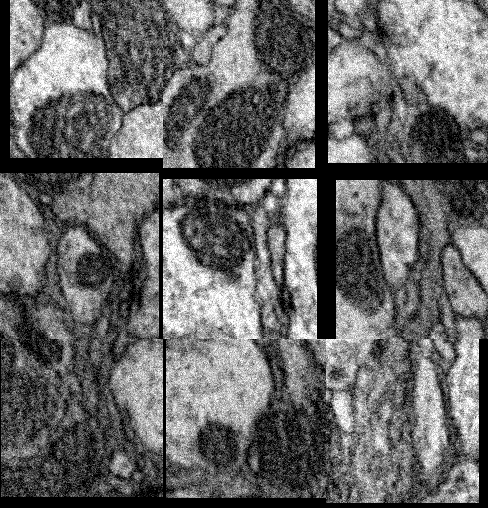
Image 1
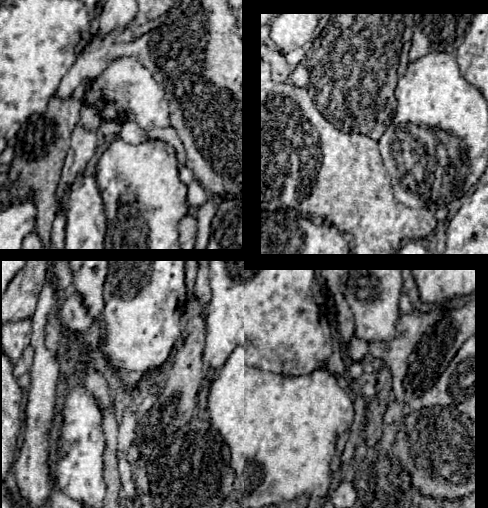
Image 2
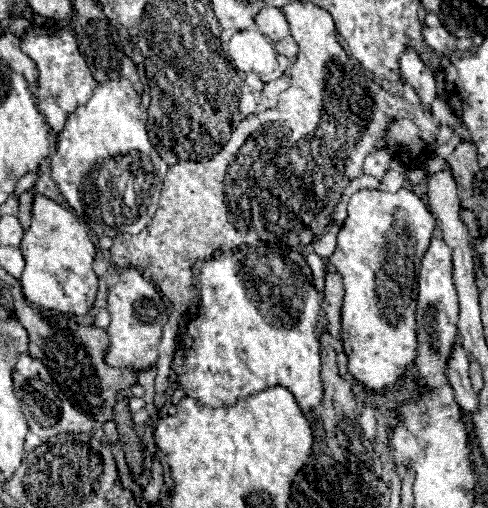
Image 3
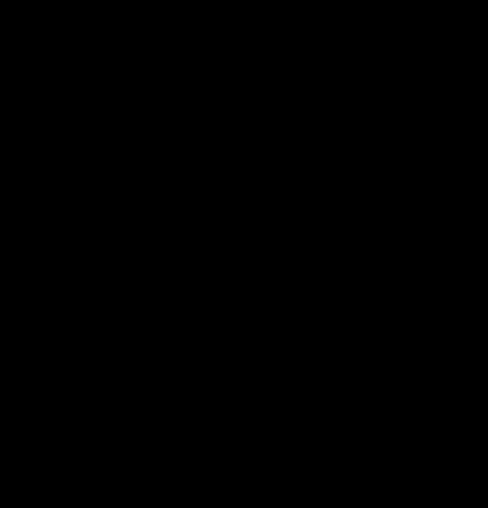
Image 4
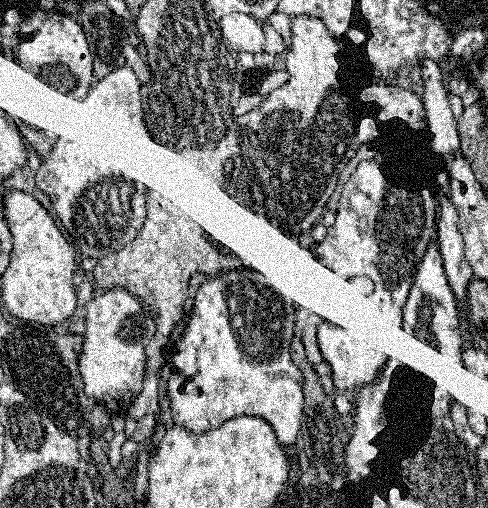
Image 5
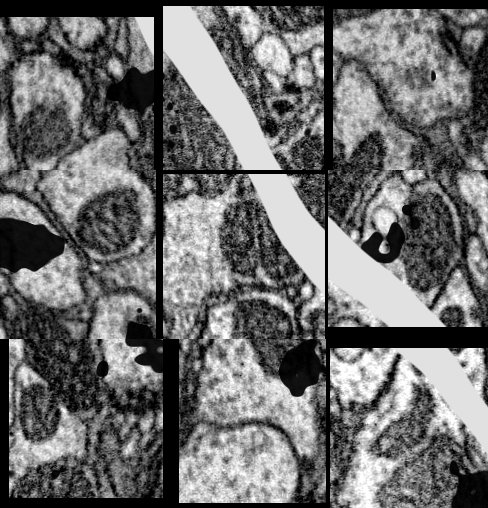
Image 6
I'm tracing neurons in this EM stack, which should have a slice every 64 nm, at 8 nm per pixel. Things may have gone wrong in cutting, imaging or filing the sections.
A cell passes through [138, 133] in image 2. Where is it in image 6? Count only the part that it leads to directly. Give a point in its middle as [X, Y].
[414, 171]

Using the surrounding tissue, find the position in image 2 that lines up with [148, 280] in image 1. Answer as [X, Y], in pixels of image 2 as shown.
[309, 296]

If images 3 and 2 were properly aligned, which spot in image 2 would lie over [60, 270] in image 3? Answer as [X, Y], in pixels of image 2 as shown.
[483, 246]

